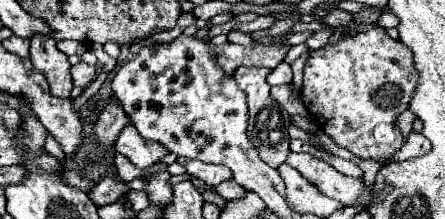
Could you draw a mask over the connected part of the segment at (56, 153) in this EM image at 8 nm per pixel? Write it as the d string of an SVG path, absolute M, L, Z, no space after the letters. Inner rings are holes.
M51 135L47 137L44 148L50 155L57 158L62 164L65 163L64 162L65 154L61 149L61 146L59 145L59 143L57 143L57 141L55 141L55 139L51 137Z

